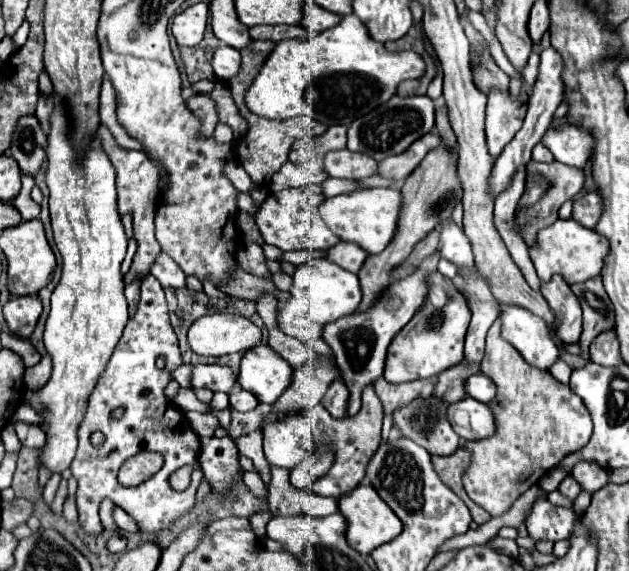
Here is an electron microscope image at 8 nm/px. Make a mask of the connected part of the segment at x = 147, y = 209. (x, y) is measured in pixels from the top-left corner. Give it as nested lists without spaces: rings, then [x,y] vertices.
[[[100,124],[98,128],[98,138],[102,144],[102,150],[110,158],[114,170],[116,170],[116,190],[118,190],[118,210],[120,214],[130,214],[134,222],[134,238],[138,242],[136,256],[132,260],[132,266],[128,274],[124,276],[124,282],[130,284],[134,280],[144,280],[150,274],[150,268],[154,266],[154,260],[158,258],[160,244],[154,236],[154,214],[156,214],[156,202],[158,202],[158,170],[156,166],[146,158],[144,152],[138,150],[126,150],[120,144],[116,144],[112,132],[108,130],[106,124]]]

